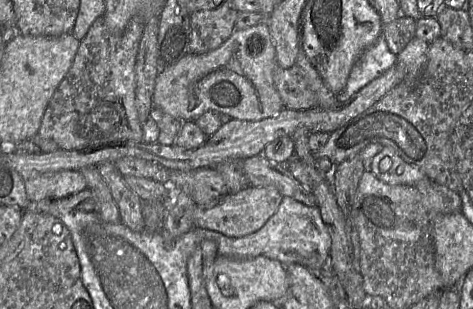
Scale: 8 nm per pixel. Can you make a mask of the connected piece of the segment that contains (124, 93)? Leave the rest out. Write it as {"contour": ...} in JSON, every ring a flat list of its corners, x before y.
{"contour":[[103,16,98,17,80,41,71,68,52,95,37,132,42,138,55,141,60,150,90,153,132,141,141,143,143,125,136,107,136,58,145,23,132,19,120,37,111,36]]}

